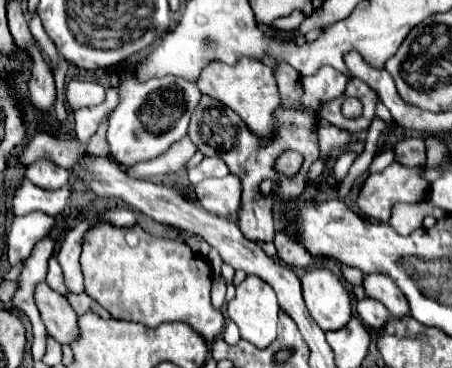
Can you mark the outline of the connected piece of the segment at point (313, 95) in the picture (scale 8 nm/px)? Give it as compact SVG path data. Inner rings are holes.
M321 67L315 75L303 77L301 83L303 83L303 91L305 91L303 99L301 99L301 105L305 109L311 109L311 111L317 113L321 103L325 103L329 99L335 99L345 91L347 77L341 75L333 67Z

